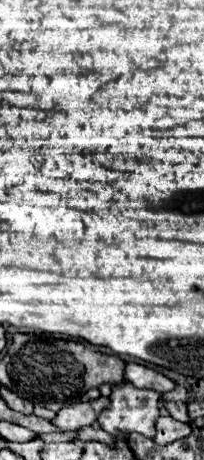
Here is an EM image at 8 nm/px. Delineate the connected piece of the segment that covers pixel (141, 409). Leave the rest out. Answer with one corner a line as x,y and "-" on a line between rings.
130,382
114,384
110,394
110,406
98,416
98,424
108,434
116,430
154,438
154,422
160,416
160,394
154,390
142,390
130,386

